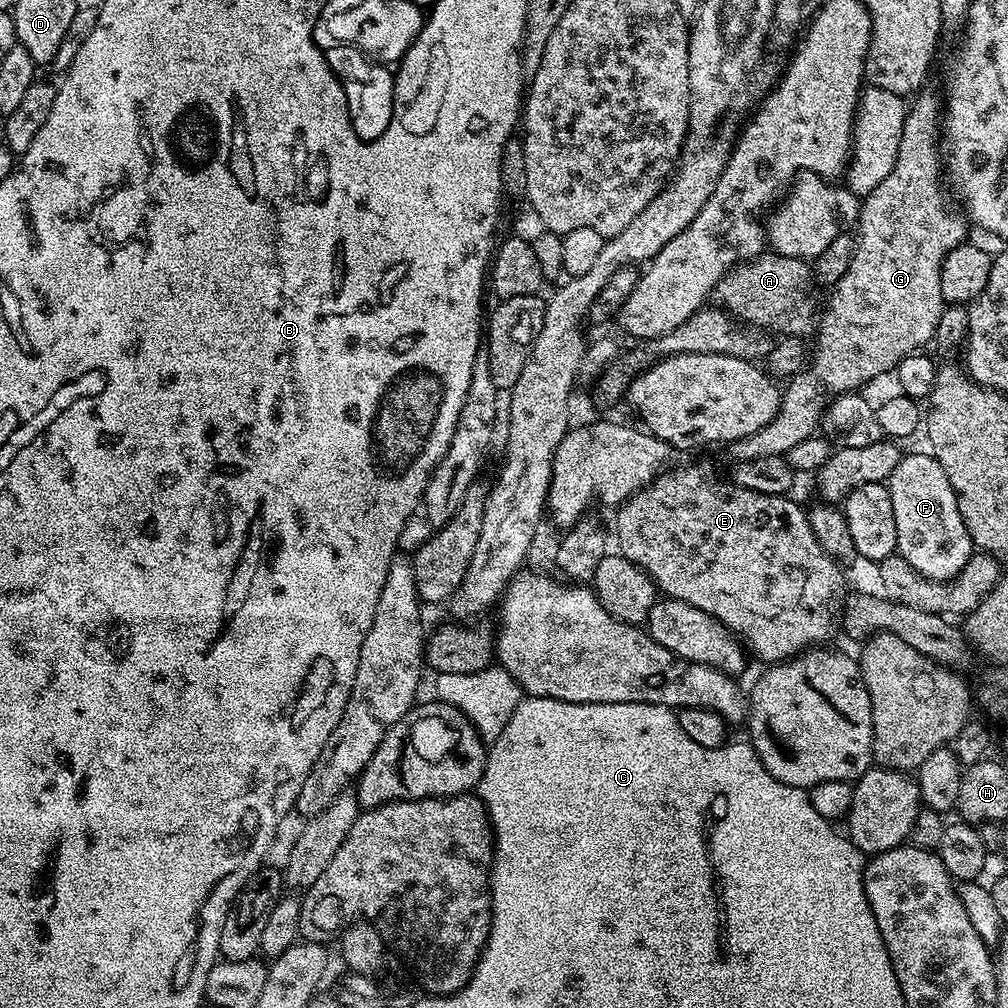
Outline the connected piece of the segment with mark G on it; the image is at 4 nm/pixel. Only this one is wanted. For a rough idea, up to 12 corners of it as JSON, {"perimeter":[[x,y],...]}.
{"perimeter":[[942,100],[911,101],[898,162],[805,367],[729,461],[787,457],[828,405],[931,345],[969,239],[942,183]]}

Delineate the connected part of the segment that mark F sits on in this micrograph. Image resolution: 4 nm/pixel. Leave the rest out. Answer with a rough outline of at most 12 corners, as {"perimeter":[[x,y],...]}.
{"perimeter":[[901,455],[886,481],[896,552],[951,582],[974,555],[935,456]]}

